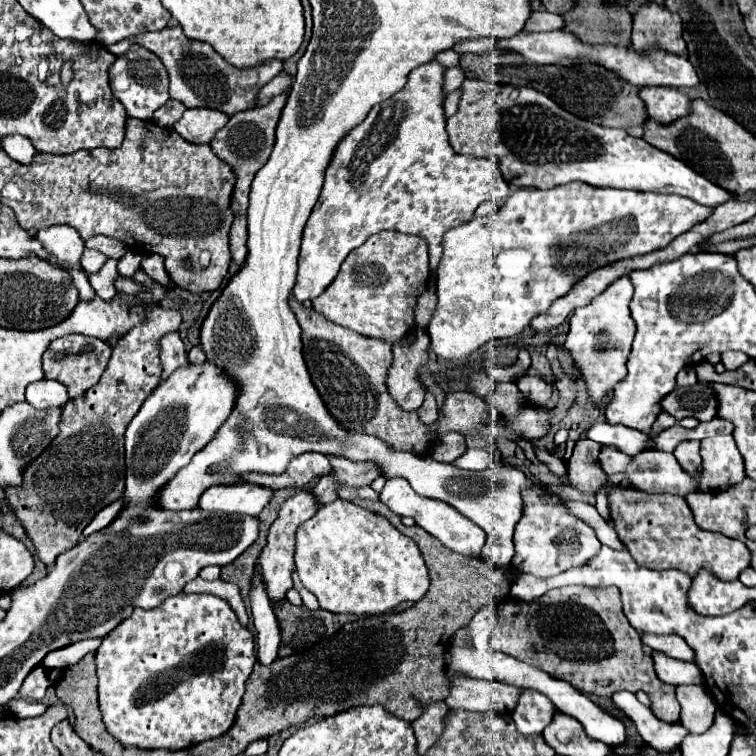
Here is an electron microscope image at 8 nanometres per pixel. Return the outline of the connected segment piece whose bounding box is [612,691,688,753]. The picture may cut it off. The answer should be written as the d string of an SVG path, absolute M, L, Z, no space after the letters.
M616 692L612 695L612 701L634 721L640 737L660 753L680 749L682 739L688 735L688 729L684 729L680 723L664 723L656 719L650 708L640 703L633 693Z

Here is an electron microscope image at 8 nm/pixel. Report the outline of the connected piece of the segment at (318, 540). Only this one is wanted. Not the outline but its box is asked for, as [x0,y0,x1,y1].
[296,501,430,615]

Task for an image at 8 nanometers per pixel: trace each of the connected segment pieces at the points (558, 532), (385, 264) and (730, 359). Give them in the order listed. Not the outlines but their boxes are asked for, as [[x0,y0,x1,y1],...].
[[512,483,598,577],[312,231,428,343],[721,351,750,370]]

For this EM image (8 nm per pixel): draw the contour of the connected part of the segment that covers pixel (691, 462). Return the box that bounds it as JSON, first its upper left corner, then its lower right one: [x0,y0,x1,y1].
[674,441,702,477]

